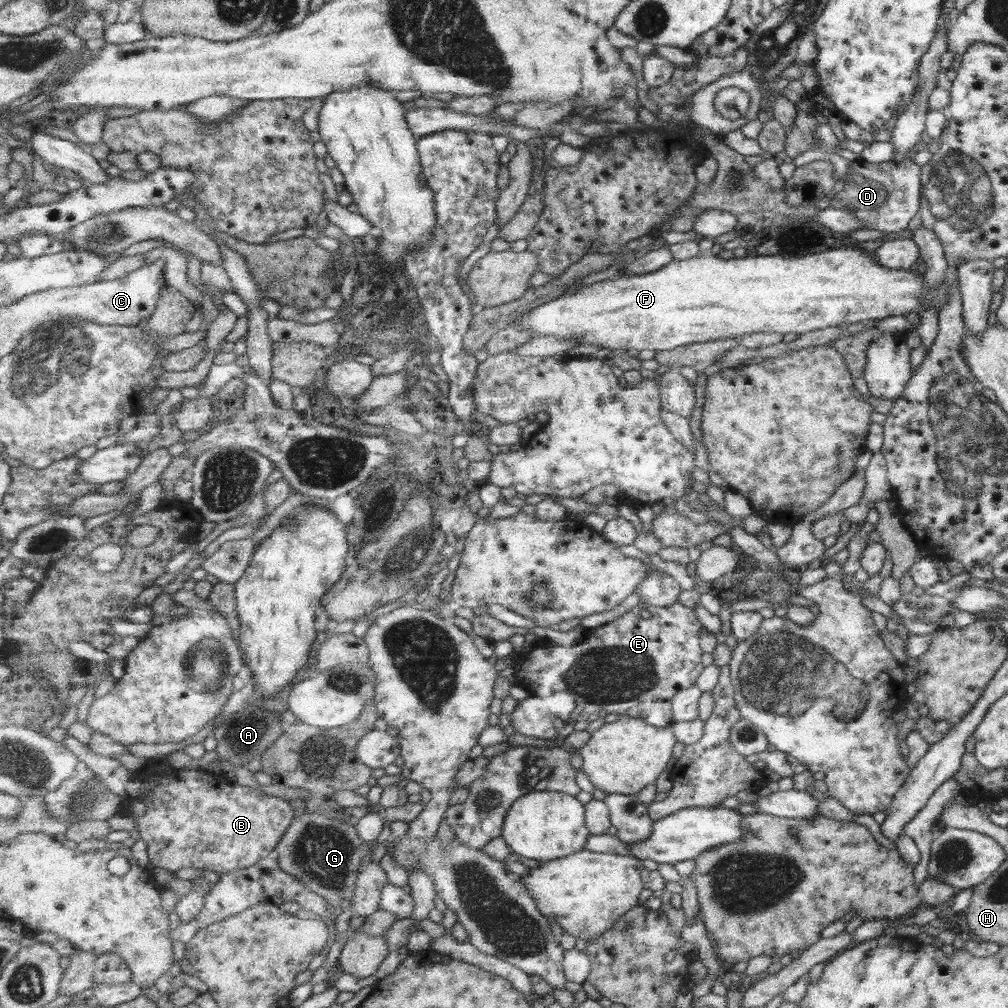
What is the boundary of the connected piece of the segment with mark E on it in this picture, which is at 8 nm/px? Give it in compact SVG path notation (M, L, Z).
M640 601L636 607L611 622L585 631L581 642L570 647L552 644L531 651L522 651L512 669L511 677L527 687L538 697L555 693L569 693L576 700L571 720L593 722L607 714L629 715L642 718L656 727L666 727L675 722L673 702L679 691L698 684L703 672L703 624L693 608L675 601L671 606L657 607Z

